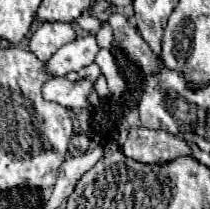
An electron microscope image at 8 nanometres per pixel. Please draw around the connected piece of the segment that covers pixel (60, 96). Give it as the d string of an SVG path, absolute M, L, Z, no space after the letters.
M54 77L42 87L42 95L46 101L56 101L64 105L70 111L80 111L88 107L88 95L94 89L94 83L90 81L68 81L66 77Z

